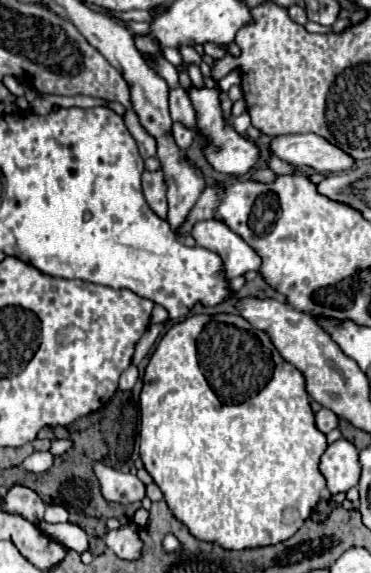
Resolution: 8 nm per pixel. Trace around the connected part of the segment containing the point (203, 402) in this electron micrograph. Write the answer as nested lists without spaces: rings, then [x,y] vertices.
[[[192,315],[182,323],[176,323],[158,343],[158,349],[154,351],[146,373],[144,373],[144,389],[140,395],[142,405],[142,417],[140,417],[139,447],[140,458],[144,463],[144,469],[150,473],[154,483],[162,489],[164,501],[168,503],[172,515],[188,527],[188,531],[206,543],[216,543],[224,549],[256,549],[266,545],[276,545],[286,539],[290,539],[302,523],[310,517],[312,509],[316,507],[320,493],[326,487],[326,479],[318,469],[320,457],[326,451],[326,435],[316,431],[316,423],[312,419],[310,399],[304,391],[304,377],[296,367],[290,363],[284,363],[280,359],[280,353],[276,347],[272,347],[272,341],[264,331],[256,331],[244,317],[240,315],[224,315],[212,317],[212,315]]]

